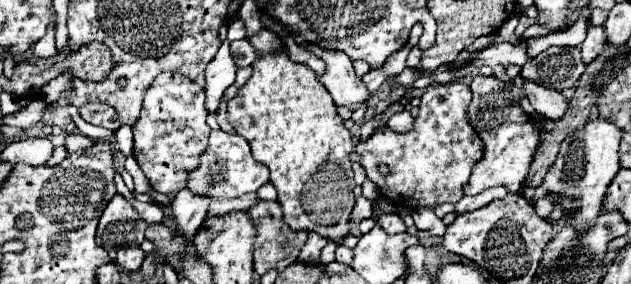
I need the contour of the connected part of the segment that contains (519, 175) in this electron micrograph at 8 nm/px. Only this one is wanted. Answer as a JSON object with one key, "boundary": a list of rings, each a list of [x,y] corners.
{"boundary":[[[475,76],[471,82],[473,102],[469,106],[469,116],[473,116],[477,122],[481,120],[481,124],[483,122],[489,124],[495,122],[495,118],[499,118],[499,126],[475,126],[475,130],[479,132],[485,144],[485,156],[473,168],[471,178],[463,188],[463,192],[469,196],[477,196],[485,188],[493,188],[493,186],[505,186],[507,192],[521,190],[521,184],[529,172],[529,164],[541,140],[535,124],[527,120],[525,112],[519,106],[519,96],[523,94],[521,86],[523,86],[521,80],[515,80],[513,84],[505,84],[493,76]]]}

